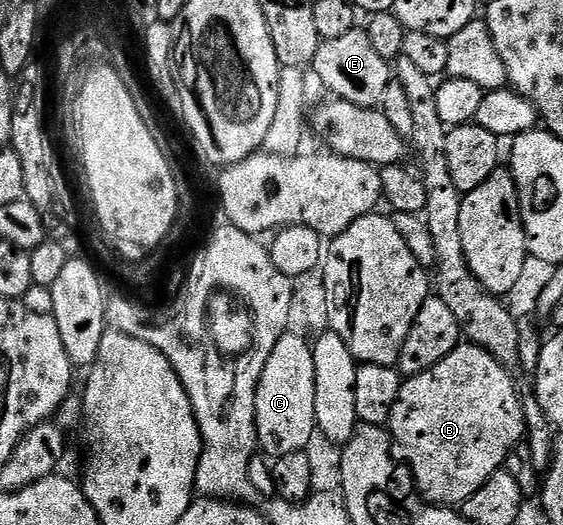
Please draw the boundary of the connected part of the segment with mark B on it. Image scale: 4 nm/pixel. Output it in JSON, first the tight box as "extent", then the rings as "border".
{"extent":[389,344,527,507],"border":[[[460,344],[456,350],[449,352],[449,356],[445,356],[445,360],[441,360],[441,364],[429,368],[429,372],[410,375],[400,385],[399,395],[393,404],[389,433],[392,443],[397,447],[398,453],[401,455],[402,461],[404,458],[408,462],[404,463],[409,467],[412,476],[415,477],[415,487],[422,494],[423,501],[430,502],[436,506],[458,507],[465,500],[469,500],[469,496],[473,496],[473,492],[477,492],[477,488],[481,488],[481,484],[485,484],[485,480],[489,480],[489,476],[493,476],[498,470],[506,467],[508,456],[524,441],[527,433],[527,421],[525,420],[525,412],[523,411],[521,390],[515,387],[515,382],[511,379],[511,374],[512,371],[497,361],[485,348],[470,344]]]}

